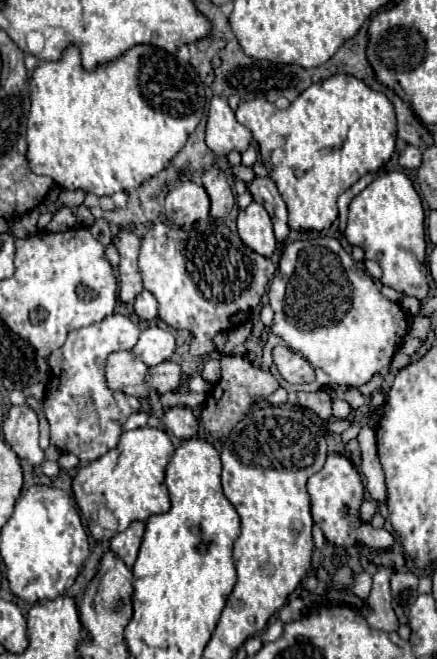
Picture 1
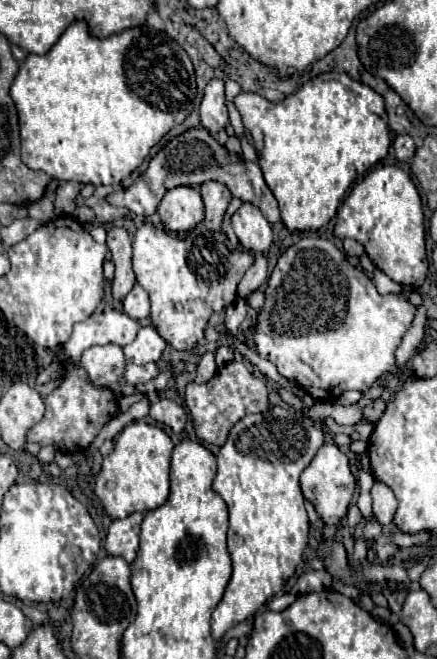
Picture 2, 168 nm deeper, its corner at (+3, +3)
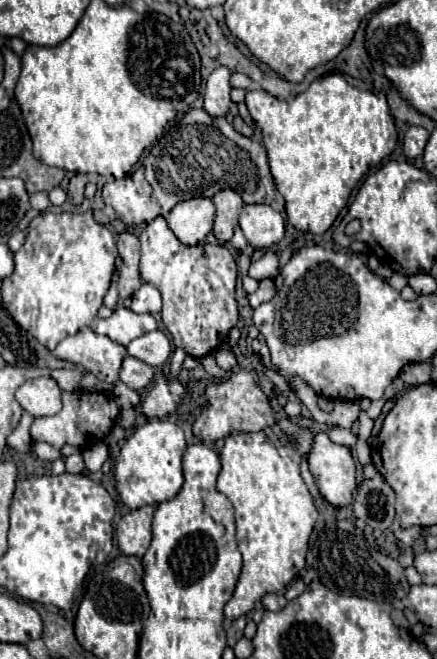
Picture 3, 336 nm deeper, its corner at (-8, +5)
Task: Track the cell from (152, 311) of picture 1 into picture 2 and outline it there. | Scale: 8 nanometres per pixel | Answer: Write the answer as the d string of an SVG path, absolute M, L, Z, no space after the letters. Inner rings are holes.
M135 285L123 299L123 311L133 319L145 319L149 315L149 295L141 285Z

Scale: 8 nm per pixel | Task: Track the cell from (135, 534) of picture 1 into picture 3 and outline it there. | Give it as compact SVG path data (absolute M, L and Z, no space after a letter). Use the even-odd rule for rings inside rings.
M146 505L142 509L130 511L124 515L116 527L116 541L123 555L134 555L144 557L152 543L150 523L152 523L154 507Z

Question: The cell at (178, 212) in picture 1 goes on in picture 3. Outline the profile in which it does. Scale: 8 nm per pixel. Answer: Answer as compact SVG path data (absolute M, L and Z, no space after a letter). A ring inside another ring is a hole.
M194 197L180 201L168 215L166 221L174 235L184 245L196 245L206 239L214 223L214 203L208 197Z

